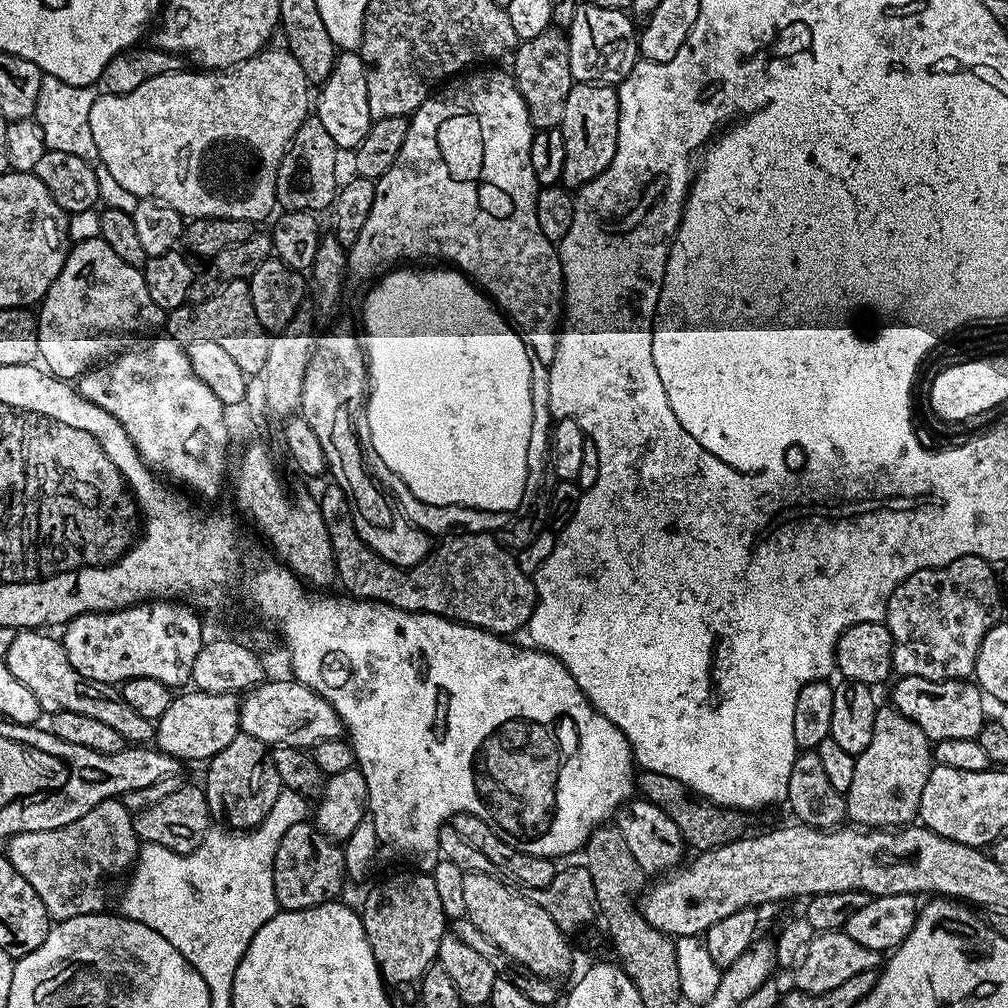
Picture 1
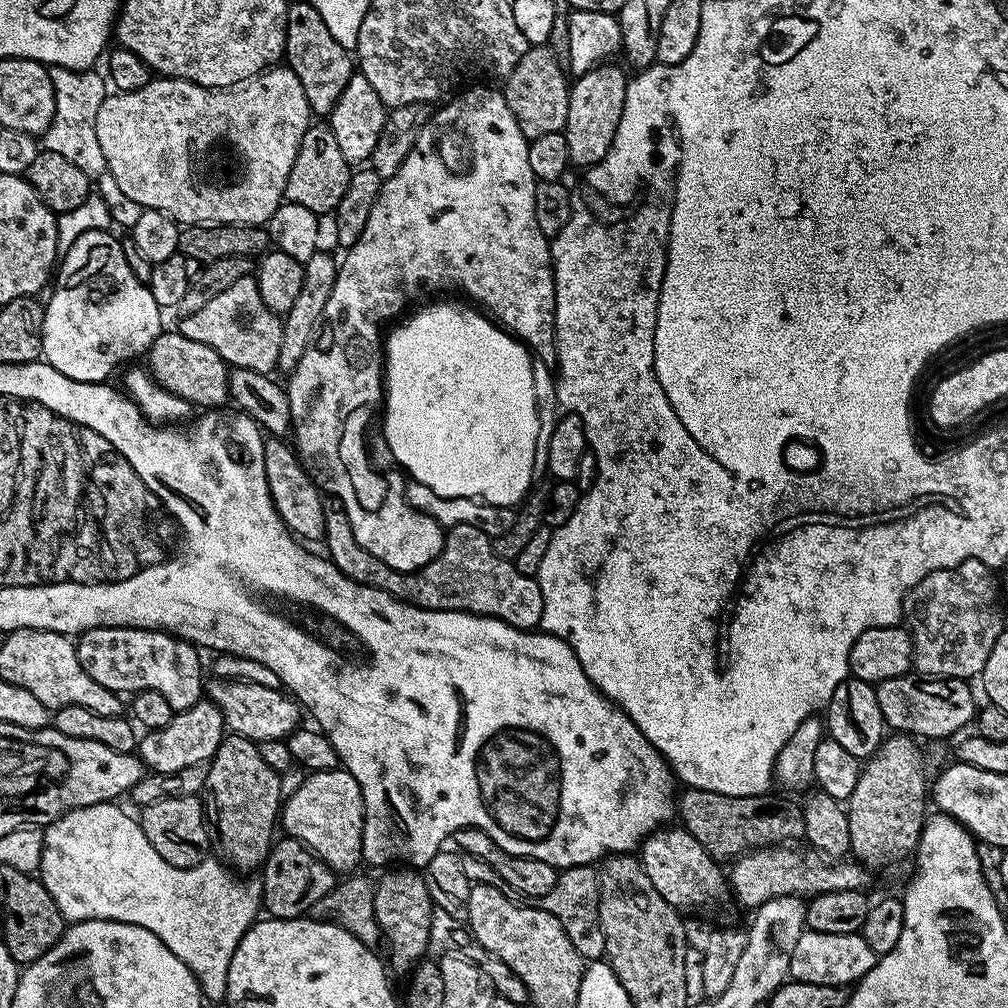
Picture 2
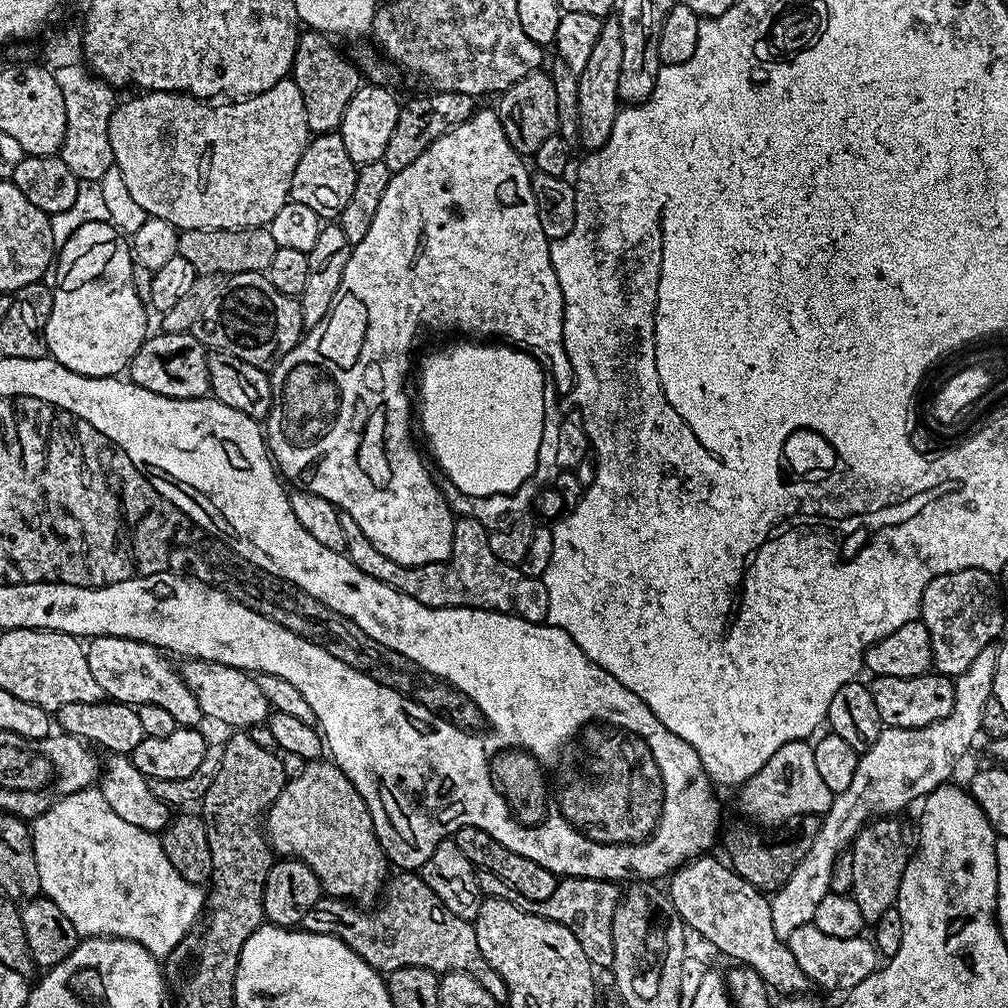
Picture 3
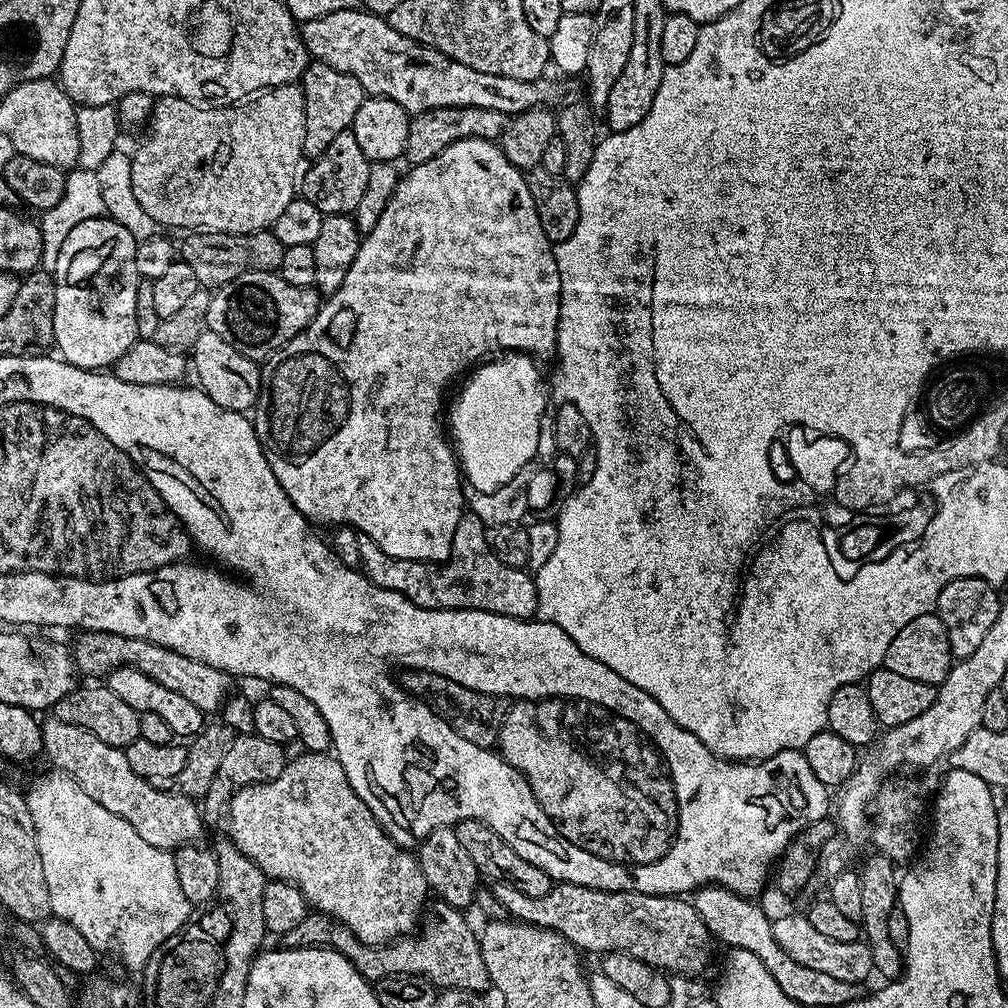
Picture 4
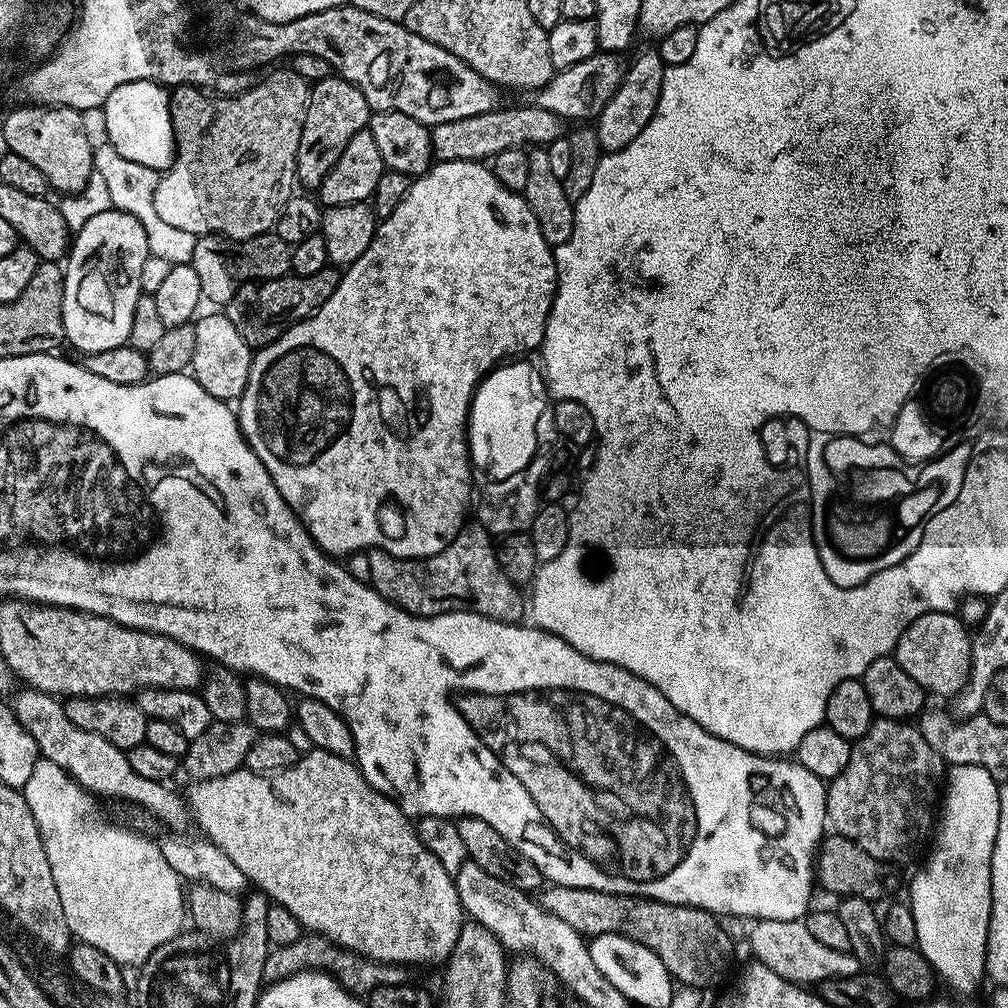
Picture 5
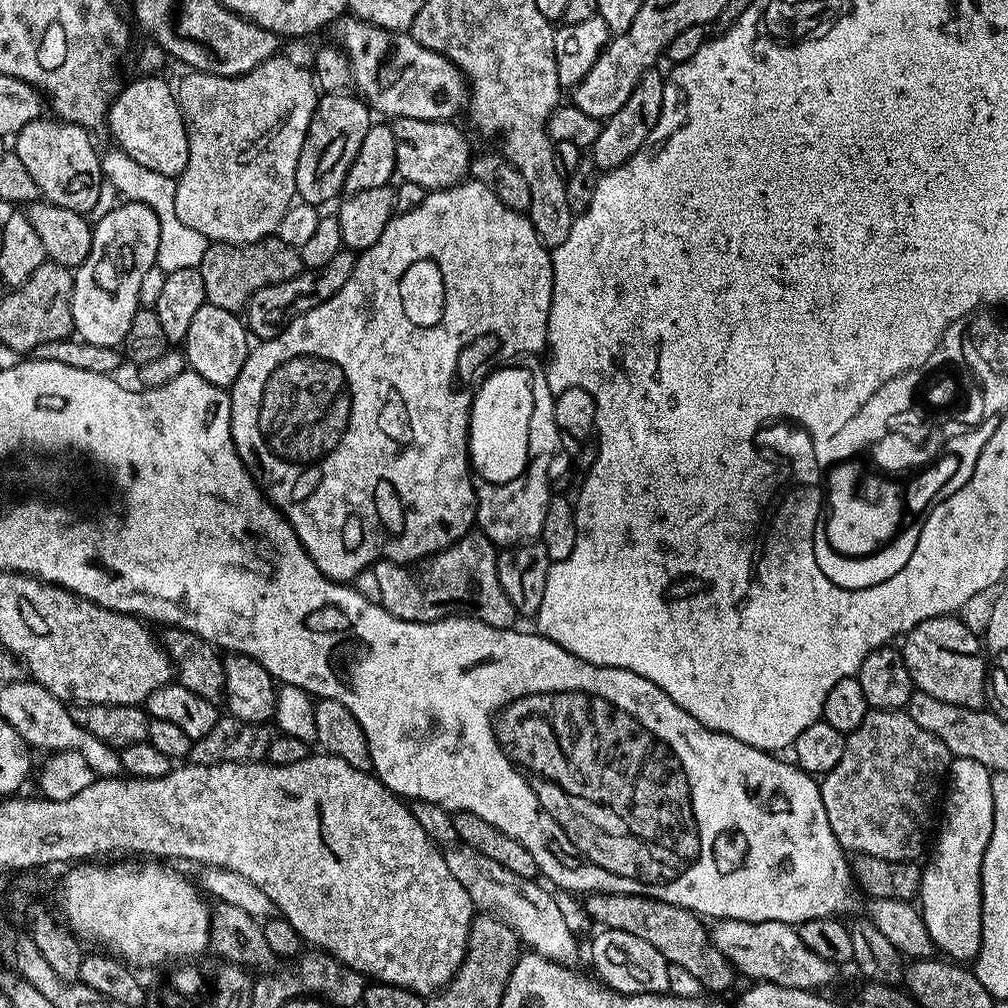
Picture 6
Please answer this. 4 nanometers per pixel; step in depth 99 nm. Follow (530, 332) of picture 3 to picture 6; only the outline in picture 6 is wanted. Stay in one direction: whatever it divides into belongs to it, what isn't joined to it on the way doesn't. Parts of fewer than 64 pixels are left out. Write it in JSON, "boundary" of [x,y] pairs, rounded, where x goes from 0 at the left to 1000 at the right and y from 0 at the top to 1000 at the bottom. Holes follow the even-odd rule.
{"boundary":[[[461,178],[459,181],[448,184],[447,187],[435,187],[426,189],[422,193],[419,204],[415,204],[406,210],[399,210],[390,213],[389,218],[379,228],[379,236],[371,240],[363,249],[356,251],[353,255],[353,263],[343,276],[343,284],[331,292],[323,300],[312,304],[304,312],[292,315],[288,320],[283,321],[281,325],[275,328],[272,335],[267,337],[258,337],[257,340],[247,348],[244,359],[240,363],[240,371],[231,379],[228,386],[230,394],[230,438],[234,443],[234,448],[238,451],[238,456],[244,463],[254,479],[258,481],[259,488],[266,493],[274,505],[288,518],[292,530],[300,538],[304,550],[323,569],[326,575],[335,575],[338,577],[349,577],[357,566],[361,563],[368,563],[375,556],[389,556],[392,560],[404,560],[406,558],[417,558],[422,554],[429,552],[432,548],[437,548],[440,544],[445,544],[450,537],[458,534],[473,519],[472,514],[472,481],[470,479],[470,465],[466,459],[466,445],[464,442],[464,427],[466,424],[466,414],[468,411],[468,398],[472,392],[474,382],[480,374],[485,372],[493,363],[501,359],[508,359],[511,353],[520,353],[523,349],[539,350],[544,343],[544,316],[546,315],[546,304],[548,303],[548,251],[541,246],[534,232],[530,228],[527,218],[519,210],[506,208],[490,192],[490,188],[483,182],[476,179]]]}

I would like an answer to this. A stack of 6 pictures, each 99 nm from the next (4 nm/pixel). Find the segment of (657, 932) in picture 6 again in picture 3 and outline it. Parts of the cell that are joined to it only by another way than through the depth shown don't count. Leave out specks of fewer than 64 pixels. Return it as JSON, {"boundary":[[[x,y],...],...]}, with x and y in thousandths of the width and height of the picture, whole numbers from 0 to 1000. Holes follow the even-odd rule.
{"boundary":[[[475,863],[472,866],[477,890],[485,893],[501,893],[514,899],[522,907],[541,909],[544,913],[554,915],[573,931],[573,938],[577,938],[581,950],[592,961],[606,961],[607,958],[607,908],[611,898],[615,896],[616,882],[605,873],[586,873],[580,869],[561,869],[553,876],[550,887],[538,895],[530,895],[526,891],[518,891],[502,875],[498,875],[486,867],[486,863]]]}

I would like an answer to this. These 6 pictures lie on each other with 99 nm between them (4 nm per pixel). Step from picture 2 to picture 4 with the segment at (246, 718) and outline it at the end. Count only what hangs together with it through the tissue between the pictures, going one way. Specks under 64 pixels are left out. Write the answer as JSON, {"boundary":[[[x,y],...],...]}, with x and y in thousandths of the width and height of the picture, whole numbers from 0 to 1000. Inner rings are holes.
{"boundary":[[[83,627],[80,632],[79,640],[73,643],[75,666],[91,671],[87,673],[102,672],[115,663],[136,663],[141,665],[141,669],[153,673],[153,677],[161,677],[165,685],[181,688],[181,692],[192,696],[192,700],[196,700],[196,704],[204,708],[217,707],[228,690],[228,672],[225,667],[212,661],[204,661],[204,657],[192,657],[192,653],[185,653],[185,649],[177,649],[177,645],[157,641],[141,633],[129,633],[108,627]]]}

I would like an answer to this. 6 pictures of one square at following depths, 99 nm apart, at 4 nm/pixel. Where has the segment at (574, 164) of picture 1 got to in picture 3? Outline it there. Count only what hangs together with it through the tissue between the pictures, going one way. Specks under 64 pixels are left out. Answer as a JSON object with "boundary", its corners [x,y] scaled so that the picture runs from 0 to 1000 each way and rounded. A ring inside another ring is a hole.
{"boundary":[[[603,18],[596,23],[593,42],[585,59],[576,69],[573,79],[573,125],[575,126],[573,143],[579,149],[596,147],[609,129],[613,104],[616,102],[613,93],[613,72],[617,70],[617,26],[614,19]]]}

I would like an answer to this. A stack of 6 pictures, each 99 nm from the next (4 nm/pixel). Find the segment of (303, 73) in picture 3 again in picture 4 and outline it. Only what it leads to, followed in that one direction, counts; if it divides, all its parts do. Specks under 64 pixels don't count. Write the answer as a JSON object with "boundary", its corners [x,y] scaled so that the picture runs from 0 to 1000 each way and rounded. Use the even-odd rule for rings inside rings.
{"boundary":[[[316,62],[307,63],[300,76],[302,89],[302,150],[306,157],[318,155],[331,141],[331,136],[348,128],[351,113],[355,113],[355,105],[363,98],[361,86],[347,73],[339,73],[331,69],[331,65],[323,65]]]}

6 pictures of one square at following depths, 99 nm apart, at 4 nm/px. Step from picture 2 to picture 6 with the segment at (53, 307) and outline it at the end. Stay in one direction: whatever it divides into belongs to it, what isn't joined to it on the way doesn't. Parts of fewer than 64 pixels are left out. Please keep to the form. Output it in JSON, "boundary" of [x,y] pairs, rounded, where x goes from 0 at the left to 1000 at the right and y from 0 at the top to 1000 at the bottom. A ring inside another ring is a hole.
{"boundary":[[[119,200],[108,208],[103,215],[94,219],[90,227],[91,243],[84,259],[75,267],[71,275],[71,323],[74,332],[93,343],[122,342],[125,327],[129,327],[129,315],[133,315],[135,307],[140,305],[137,296],[137,284],[141,284],[141,275],[155,261],[158,244],[157,212],[147,203]]]}

